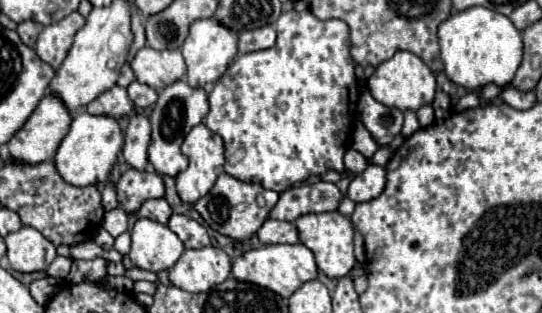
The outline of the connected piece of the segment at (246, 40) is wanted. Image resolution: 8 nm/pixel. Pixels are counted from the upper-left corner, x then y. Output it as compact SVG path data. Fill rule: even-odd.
M272 25L244 31L238 37L238 53L250 53L250 51L262 51L272 47L276 41L276 31Z

